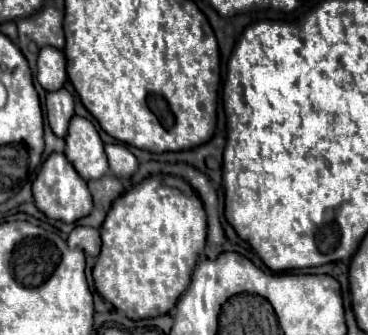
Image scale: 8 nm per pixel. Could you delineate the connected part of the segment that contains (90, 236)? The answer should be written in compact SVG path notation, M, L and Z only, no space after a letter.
M77 225L67 239L69 247L81 247L85 253L97 257L99 249L101 249L101 237L99 237L99 229L95 227L85 227L85 225Z

